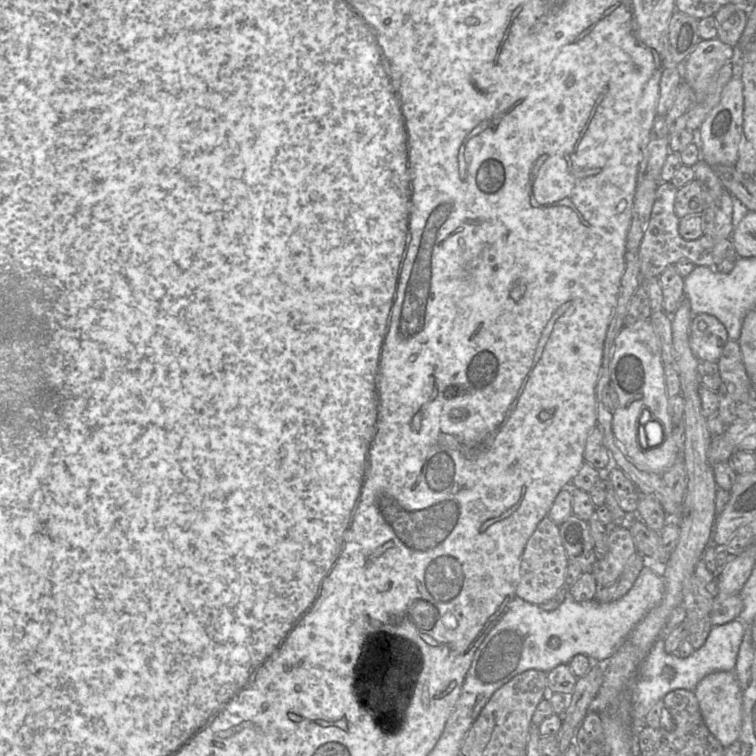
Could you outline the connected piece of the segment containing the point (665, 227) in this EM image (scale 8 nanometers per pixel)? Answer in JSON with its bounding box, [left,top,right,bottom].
[638,181,738,280]

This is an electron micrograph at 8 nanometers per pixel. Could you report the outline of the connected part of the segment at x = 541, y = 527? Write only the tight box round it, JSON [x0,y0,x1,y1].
[516,516,568,605]

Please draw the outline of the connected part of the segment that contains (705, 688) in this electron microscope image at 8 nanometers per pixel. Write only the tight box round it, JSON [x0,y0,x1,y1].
[694,671,742,748]

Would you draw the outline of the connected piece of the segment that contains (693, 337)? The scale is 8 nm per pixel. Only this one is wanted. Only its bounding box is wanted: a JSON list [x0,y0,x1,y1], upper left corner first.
[689,313,729,362]

